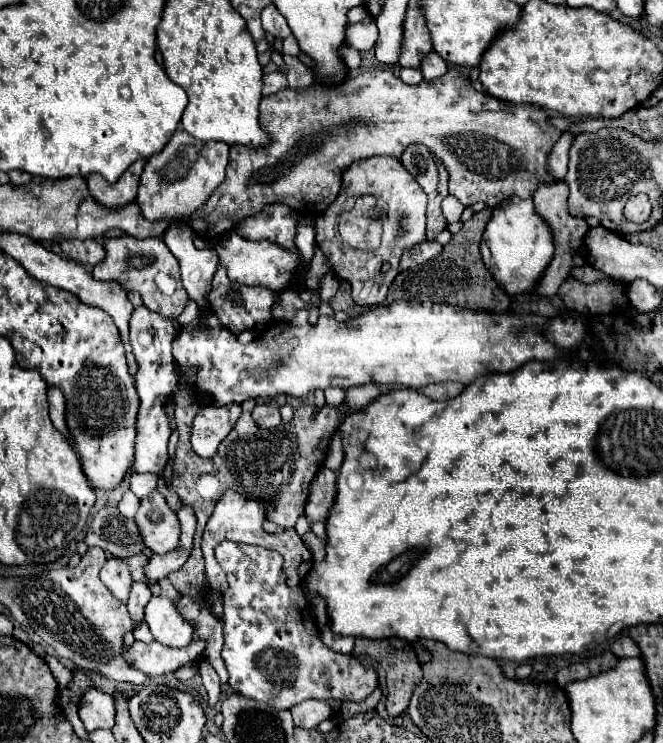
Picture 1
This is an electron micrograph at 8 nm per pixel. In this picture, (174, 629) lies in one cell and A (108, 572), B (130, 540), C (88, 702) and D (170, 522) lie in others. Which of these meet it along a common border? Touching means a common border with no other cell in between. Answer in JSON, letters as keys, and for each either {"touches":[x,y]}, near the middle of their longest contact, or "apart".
{"A":"apart","B":"apart","C":"apart","D":"apart"}

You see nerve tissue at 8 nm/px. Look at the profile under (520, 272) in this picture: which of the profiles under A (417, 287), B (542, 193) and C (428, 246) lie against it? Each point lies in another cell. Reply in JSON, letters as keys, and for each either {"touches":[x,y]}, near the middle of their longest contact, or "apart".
{"A":{"touches":[486,265]},"B":{"touches":[551,236]},"C":"apart"}

